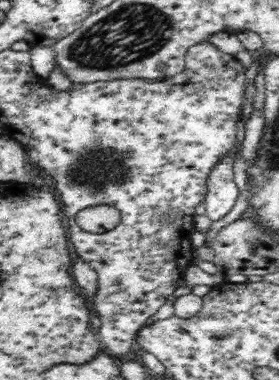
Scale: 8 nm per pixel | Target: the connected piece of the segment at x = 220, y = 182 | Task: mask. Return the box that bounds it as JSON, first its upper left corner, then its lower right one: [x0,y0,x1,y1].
[203,152,240,221]

